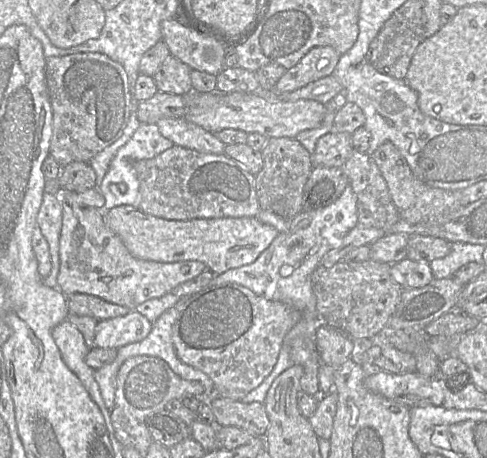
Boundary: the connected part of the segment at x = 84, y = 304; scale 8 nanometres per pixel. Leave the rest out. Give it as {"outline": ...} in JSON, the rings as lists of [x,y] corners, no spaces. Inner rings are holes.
{"outline":[[[73,293],[66,295],[68,312],[78,316],[89,316],[97,321],[124,316],[130,309],[107,302],[97,296]]]}

